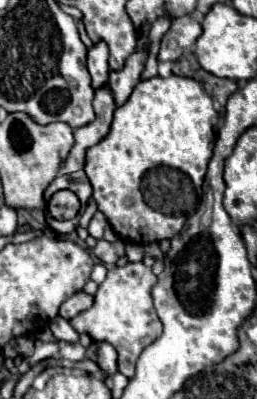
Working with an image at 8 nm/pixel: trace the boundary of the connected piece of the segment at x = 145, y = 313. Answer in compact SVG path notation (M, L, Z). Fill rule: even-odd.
M144 262L126 264L124 268L110 268L106 280L98 286L94 296L94 306L90 310L80 312L76 318L70 320L76 332L86 332L94 342L108 342L118 352L118 370L126 376L134 376L134 366L140 352L150 346L162 334L162 322L156 316L152 304L152 286L156 284L154 272L144 266Z

